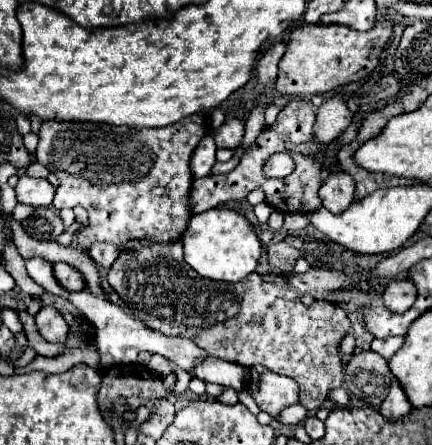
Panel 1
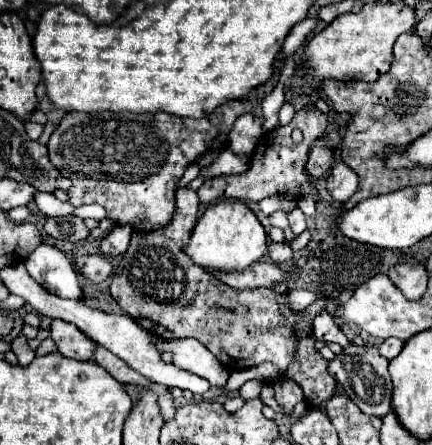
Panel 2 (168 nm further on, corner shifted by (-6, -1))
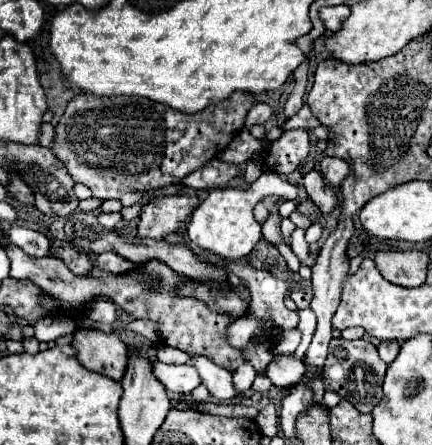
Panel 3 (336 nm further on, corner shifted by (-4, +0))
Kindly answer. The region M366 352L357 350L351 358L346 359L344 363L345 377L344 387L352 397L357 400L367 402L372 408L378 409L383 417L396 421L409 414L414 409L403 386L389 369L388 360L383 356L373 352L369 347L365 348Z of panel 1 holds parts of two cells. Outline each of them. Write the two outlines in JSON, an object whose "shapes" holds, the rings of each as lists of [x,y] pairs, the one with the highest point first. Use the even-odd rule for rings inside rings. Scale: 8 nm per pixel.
{"shapes":[[[[369,347],[365,350],[366,352],[359,352],[359,349],[345,360],[344,387],[352,397],[367,402],[372,408],[380,409],[388,396],[394,375],[386,358]]],[[[393,377],[389,387],[388,396],[383,400],[379,413],[383,417],[390,419],[390,421],[396,421],[409,414],[409,411],[414,409],[403,386],[397,378]]]]}

